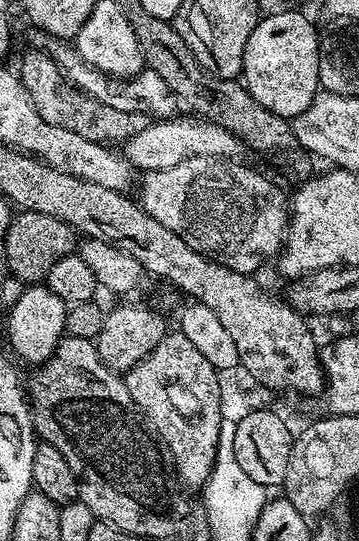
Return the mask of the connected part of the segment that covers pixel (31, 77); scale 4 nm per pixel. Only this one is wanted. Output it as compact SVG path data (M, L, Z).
M45 51L30 52L23 58L20 79L44 122L60 126L64 130L72 130L81 136L97 138L102 142L111 142L110 140L122 142L135 136L148 123L147 117L141 112L114 110L112 106L104 106L104 102L92 98L86 92L81 92L67 80L66 73Z

